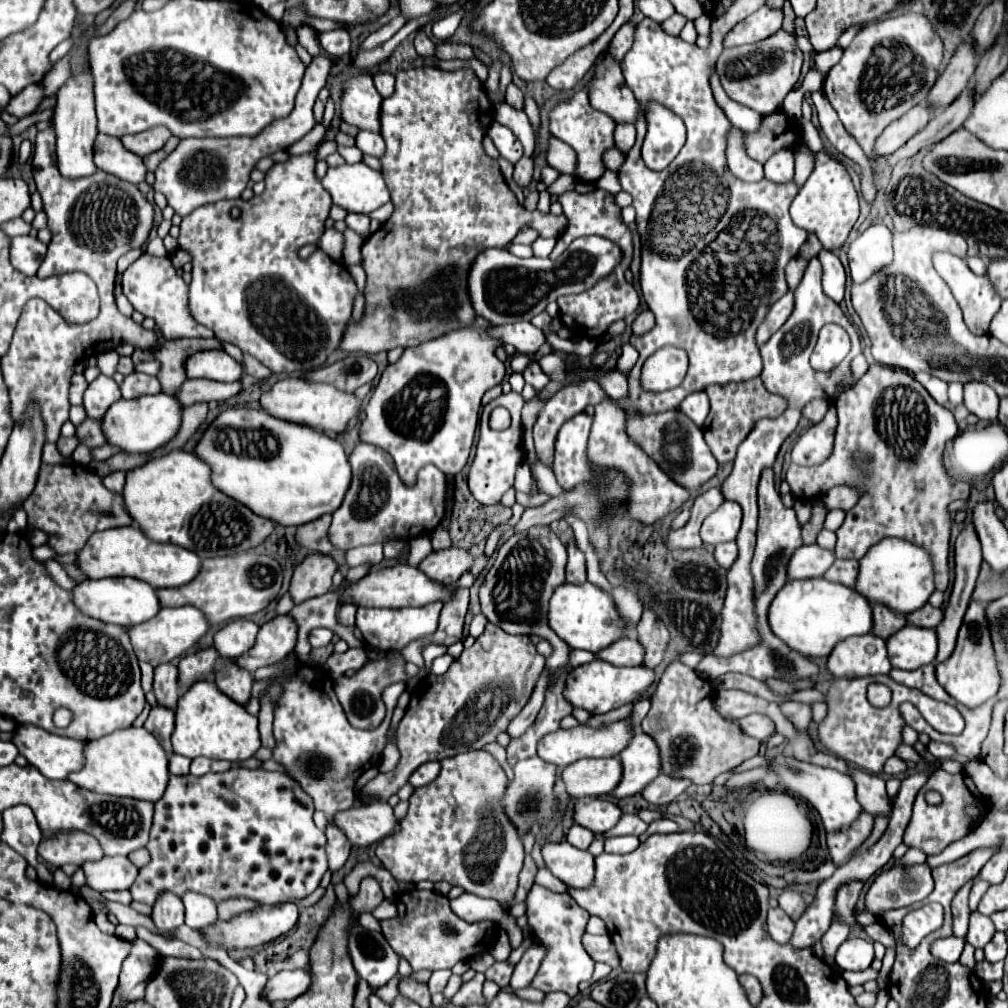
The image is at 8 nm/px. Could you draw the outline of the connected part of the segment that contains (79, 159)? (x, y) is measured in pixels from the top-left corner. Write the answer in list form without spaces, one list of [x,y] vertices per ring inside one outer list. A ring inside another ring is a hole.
[[[93,78],[91,82],[65,82],[57,92],[57,106],[53,114],[53,128],[57,136],[57,166],[63,178],[77,180],[97,172],[93,162],[93,146],[97,138],[95,122],[95,100],[93,100]]]

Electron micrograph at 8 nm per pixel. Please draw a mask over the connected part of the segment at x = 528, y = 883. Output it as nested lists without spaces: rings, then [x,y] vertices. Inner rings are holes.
[[[525,856],[525,866],[523,866],[521,874],[519,874],[519,888],[515,892],[515,904],[527,898],[527,892],[535,884],[535,874],[537,874],[537,866],[535,866],[533,858],[531,856]]]

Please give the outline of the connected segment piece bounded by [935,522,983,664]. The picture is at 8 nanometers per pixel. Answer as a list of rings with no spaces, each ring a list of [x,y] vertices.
[[[965,522],[961,534],[957,536],[957,542],[955,542],[955,584],[953,584],[953,592],[951,592],[951,598],[949,598],[949,604],[945,608],[945,618],[943,622],[935,628],[937,630],[937,638],[939,638],[939,654],[937,654],[937,664],[945,662],[953,650],[955,650],[955,642],[957,642],[957,632],[961,628],[961,622],[963,622],[963,616],[967,612],[967,606],[971,602],[971,596],[973,596],[973,590],[975,590],[975,582],[977,582],[977,576],[979,576],[979,570],[981,570],[981,564],[983,564],[983,558],[981,558],[981,544],[979,544],[979,538],[977,538],[977,532],[975,532],[975,526],[973,522]]]

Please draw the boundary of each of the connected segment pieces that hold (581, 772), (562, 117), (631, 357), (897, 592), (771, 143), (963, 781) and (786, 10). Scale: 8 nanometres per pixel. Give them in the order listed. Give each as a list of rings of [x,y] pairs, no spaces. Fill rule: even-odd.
[[[617,756],[587,758],[567,766],[561,778],[573,798],[609,796],[623,778],[623,764]]]
[[[587,86],[581,88],[579,92],[575,92],[569,100],[560,102],[549,114],[549,130],[553,136],[557,136],[559,140],[567,142],[575,154],[577,154],[577,166],[573,176],[579,176],[579,182],[591,184],[597,182],[599,176],[603,174],[603,162],[601,162],[601,154],[603,150],[613,146],[613,130],[615,130],[615,122],[611,116],[591,108],[589,104],[589,90]]]
[[[625,344],[625,346],[623,346],[623,354],[621,354],[621,358],[617,360],[619,370],[623,370],[625,376],[629,376],[629,374],[631,374],[631,368],[635,366],[635,362],[637,362],[637,350],[635,350],[631,344]]]
[[[885,538],[867,552],[867,558],[859,560],[859,584],[855,590],[871,602],[883,602],[891,610],[911,614],[929,602],[929,596],[935,592],[933,578],[933,556],[925,548],[909,540]]]
[[[783,112],[769,114],[761,122],[761,130],[755,134],[745,134],[747,152],[751,158],[765,162],[773,152],[781,148],[795,148],[799,138],[799,128],[793,126],[793,120],[787,120]]]
[[[935,770],[931,774],[931,778],[925,782],[925,786],[919,790],[915,806],[913,806],[913,818],[905,830],[905,838],[903,842],[907,846],[915,846],[921,848],[927,856],[931,854],[939,854],[945,846],[949,846],[955,840],[961,840],[967,834],[967,818],[963,814],[963,808],[967,804],[977,804],[983,810],[987,810],[987,802],[985,798],[979,794],[979,790],[975,788],[973,780],[965,774],[947,774],[945,770]],[[927,790],[937,790],[943,796],[943,802],[939,806],[931,806],[925,802],[925,792]]]
[[[789,2],[783,4],[783,14],[785,14],[785,18],[783,18],[783,30],[789,32],[789,34],[793,34],[795,32],[795,12],[791,10]]]

